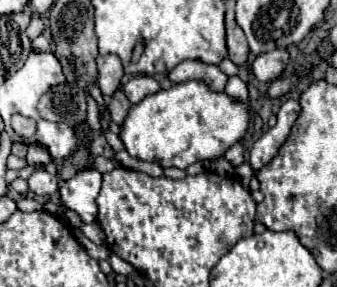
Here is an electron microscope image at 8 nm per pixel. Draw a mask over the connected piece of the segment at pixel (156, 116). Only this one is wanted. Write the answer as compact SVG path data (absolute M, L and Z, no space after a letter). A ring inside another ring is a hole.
M200 80L174 84L170 90L160 90L146 96L128 112L120 140L130 156L158 162L160 166L176 166L186 170L198 160L214 160L232 144L240 142L248 130L248 104L230 98L226 92L214 92Z

